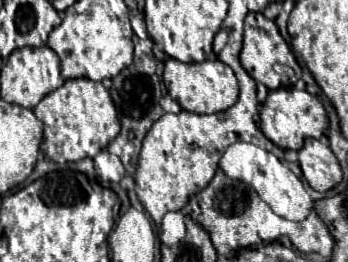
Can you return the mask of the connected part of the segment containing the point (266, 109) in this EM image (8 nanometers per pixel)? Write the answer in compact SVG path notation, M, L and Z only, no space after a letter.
M280 88L270 90L268 98L260 104L260 128L276 146L284 150L300 150L306 138L322 138L326 134L328 118L322 102L316 96L298 88Z

